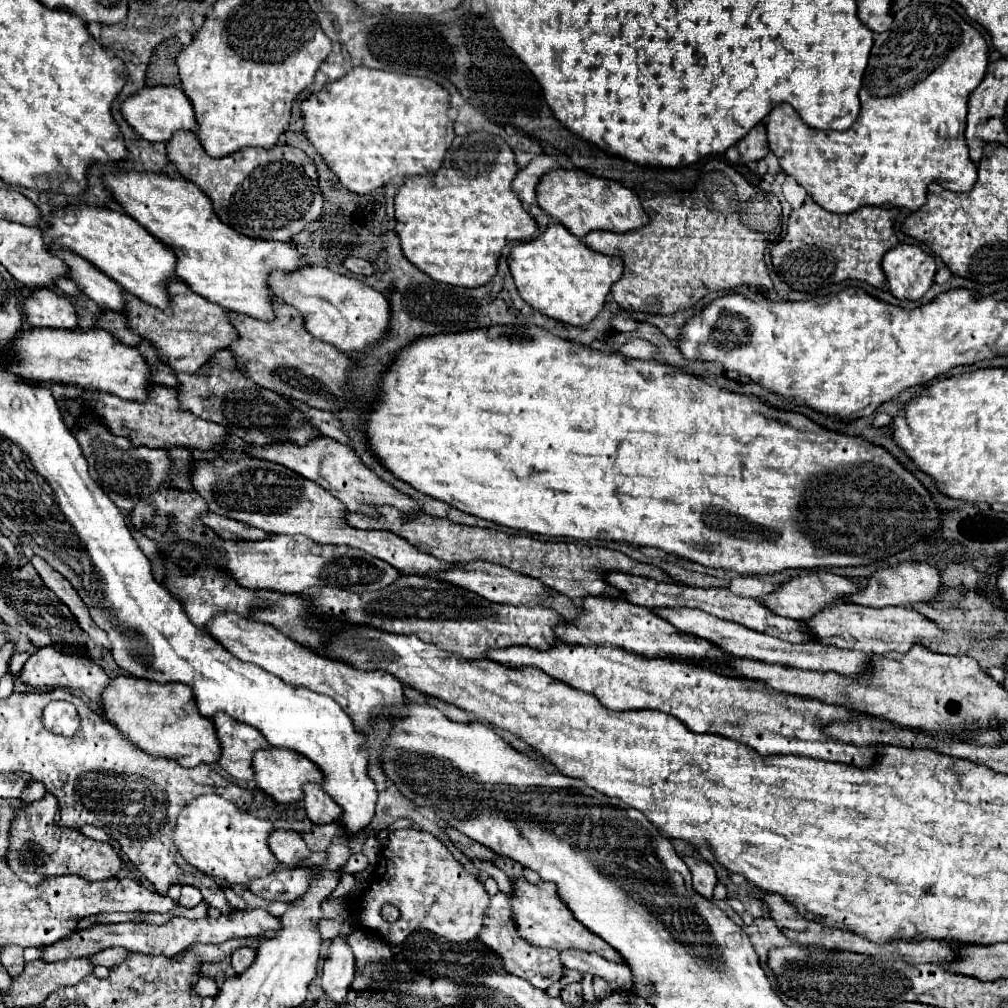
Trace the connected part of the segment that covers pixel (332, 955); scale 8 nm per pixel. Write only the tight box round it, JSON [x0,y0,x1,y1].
[321,937,355,1005]

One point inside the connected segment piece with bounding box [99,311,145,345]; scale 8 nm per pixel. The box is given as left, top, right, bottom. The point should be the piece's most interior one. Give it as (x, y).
(115, 323)

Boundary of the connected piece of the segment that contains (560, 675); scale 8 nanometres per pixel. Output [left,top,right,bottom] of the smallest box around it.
[489,643,873,767]

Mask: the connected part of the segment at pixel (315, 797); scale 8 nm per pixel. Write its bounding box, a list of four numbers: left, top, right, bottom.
[305,785,341,825]

